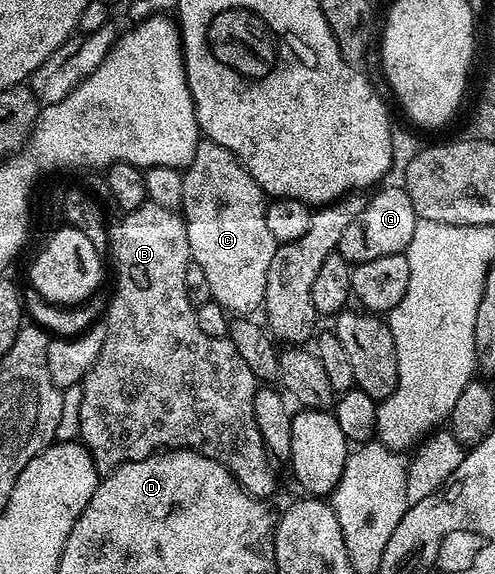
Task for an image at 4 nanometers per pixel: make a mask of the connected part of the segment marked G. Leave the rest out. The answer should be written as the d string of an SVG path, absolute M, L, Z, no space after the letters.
M404 187L385 188L382 192L372 193L363 214L359 214L359 218L355 218L355 222L351 222L347 230L343 230L343 238L339 238L337 251L344 260L349 261L350 265L371 262L375 258L387 258L387 254L404 254L411 242L411 237L415 235L418 219L415 206L411 206L411 198L406 194Z

